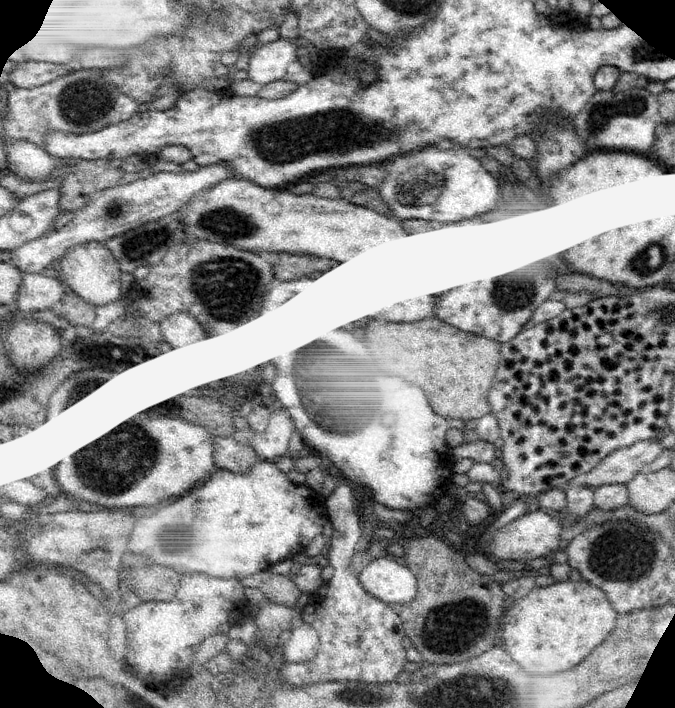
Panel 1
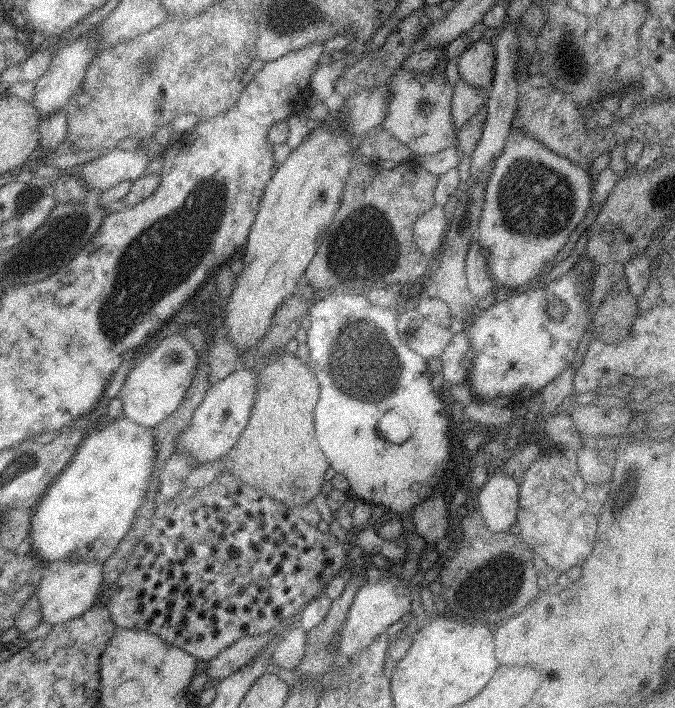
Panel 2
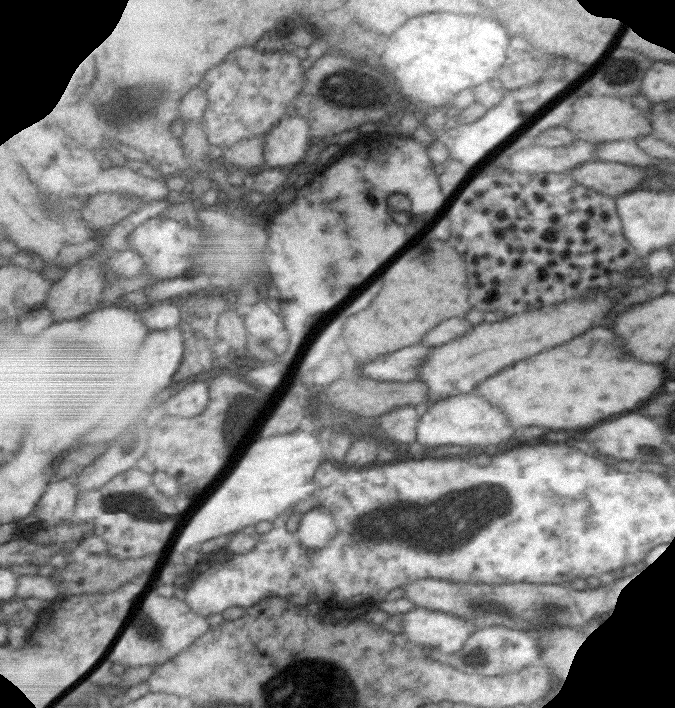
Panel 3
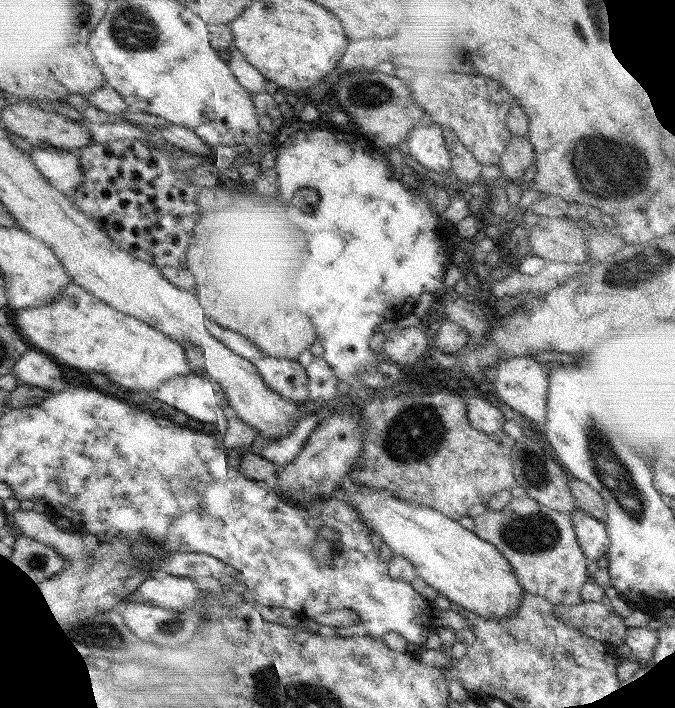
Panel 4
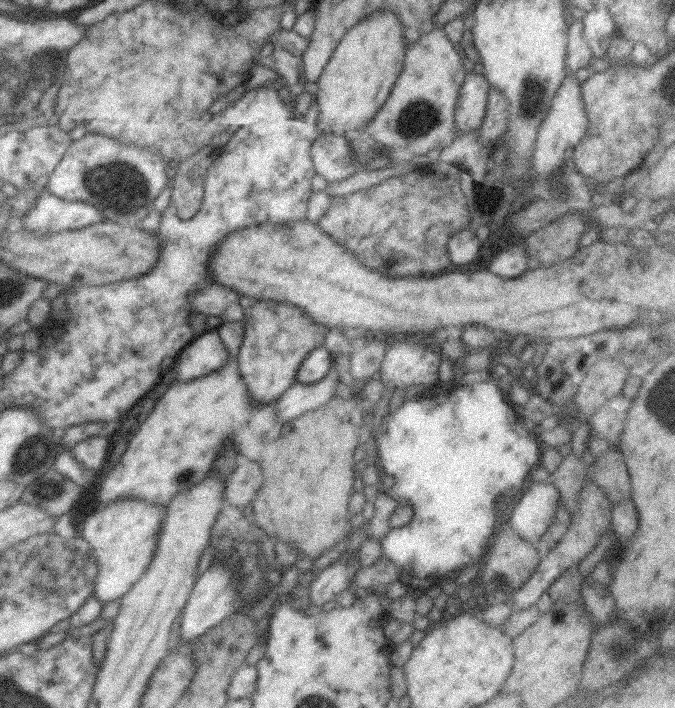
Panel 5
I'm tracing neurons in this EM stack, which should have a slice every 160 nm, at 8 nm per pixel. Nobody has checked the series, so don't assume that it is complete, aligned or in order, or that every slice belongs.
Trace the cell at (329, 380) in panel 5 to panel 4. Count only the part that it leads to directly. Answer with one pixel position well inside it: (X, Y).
(242, 346)

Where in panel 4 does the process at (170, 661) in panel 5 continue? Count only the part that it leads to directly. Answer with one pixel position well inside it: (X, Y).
(41, 127)

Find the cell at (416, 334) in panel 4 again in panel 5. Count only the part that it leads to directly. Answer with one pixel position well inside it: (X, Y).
(406, 363)

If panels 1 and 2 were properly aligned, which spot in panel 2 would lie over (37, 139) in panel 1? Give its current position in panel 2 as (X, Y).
(327, 0)

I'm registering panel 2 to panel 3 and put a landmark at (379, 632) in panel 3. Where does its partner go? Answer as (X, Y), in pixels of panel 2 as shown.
(135, 148)

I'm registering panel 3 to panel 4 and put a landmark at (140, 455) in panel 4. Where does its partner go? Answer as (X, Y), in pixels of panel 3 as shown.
(512, 490)

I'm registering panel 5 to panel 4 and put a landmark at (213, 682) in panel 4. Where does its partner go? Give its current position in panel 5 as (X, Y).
(61, 104)

